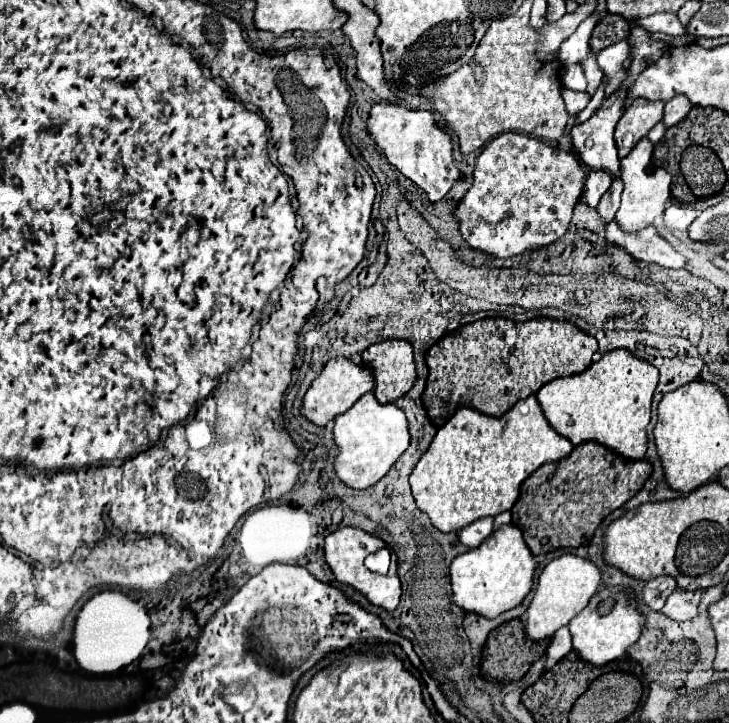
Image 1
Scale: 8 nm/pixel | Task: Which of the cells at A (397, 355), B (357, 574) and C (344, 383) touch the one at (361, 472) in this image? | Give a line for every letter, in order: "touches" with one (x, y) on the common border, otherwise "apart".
A: touches (381, 402)
B: apart
C: touches (354, 403)

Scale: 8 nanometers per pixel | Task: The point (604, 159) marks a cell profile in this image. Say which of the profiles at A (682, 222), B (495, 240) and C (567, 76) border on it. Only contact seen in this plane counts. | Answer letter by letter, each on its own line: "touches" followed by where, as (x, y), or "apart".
A: apart
B: touches (582, 160)
C: apart

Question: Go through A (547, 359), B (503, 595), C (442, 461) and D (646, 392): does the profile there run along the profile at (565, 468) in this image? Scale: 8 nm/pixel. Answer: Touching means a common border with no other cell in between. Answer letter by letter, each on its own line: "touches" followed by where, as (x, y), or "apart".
A: apart
B: touches (524, 539)
C: touches (535, 470)
D: touches (610, 450)

